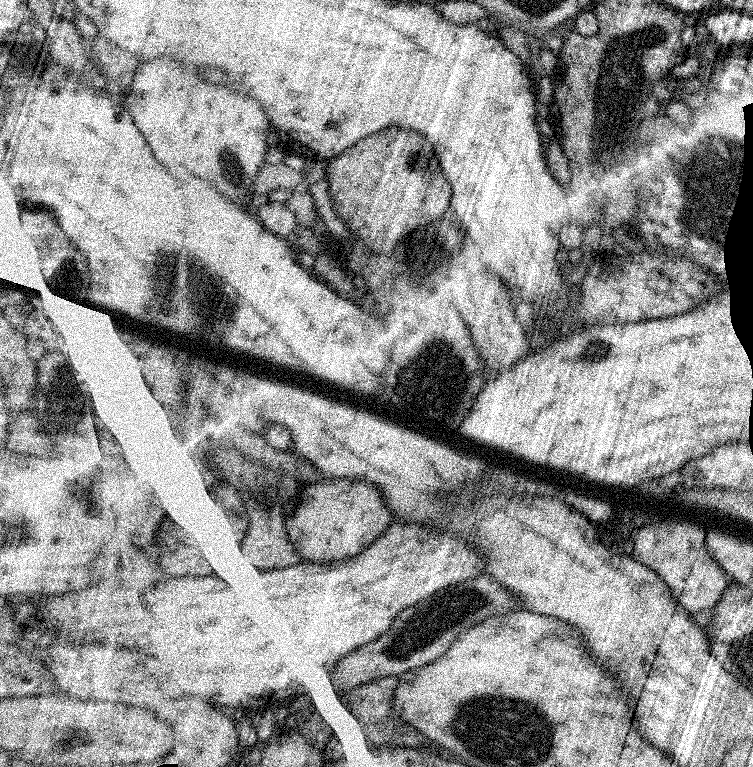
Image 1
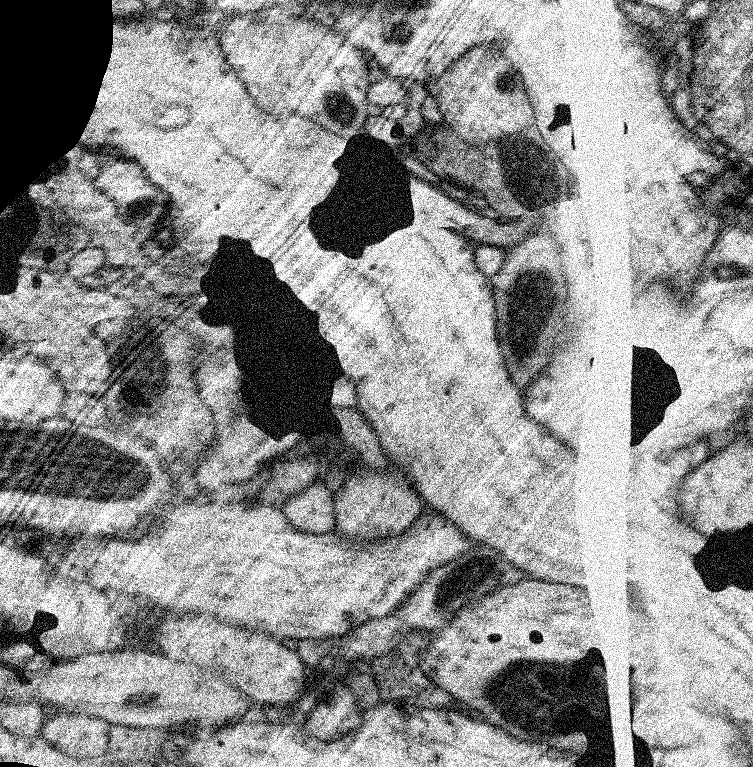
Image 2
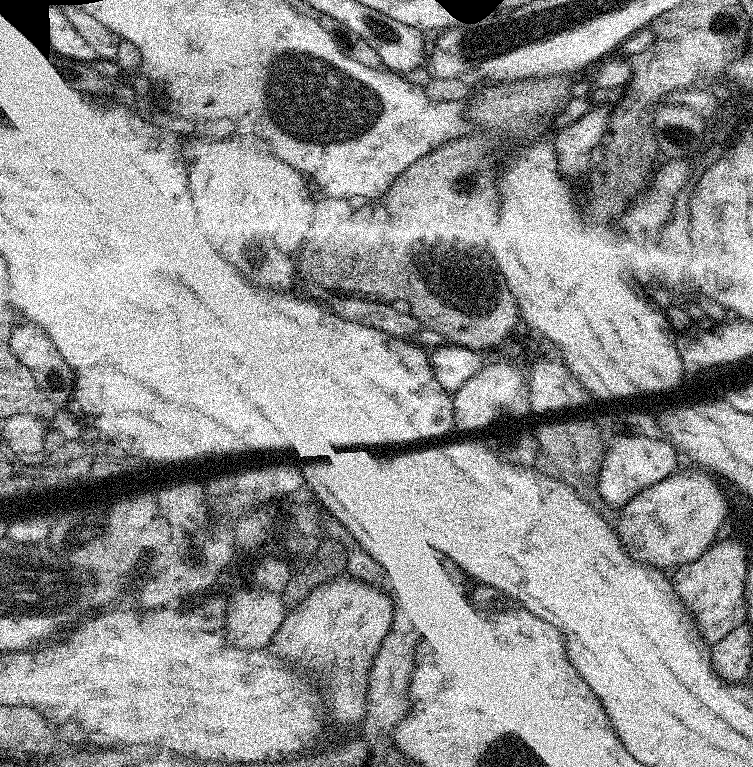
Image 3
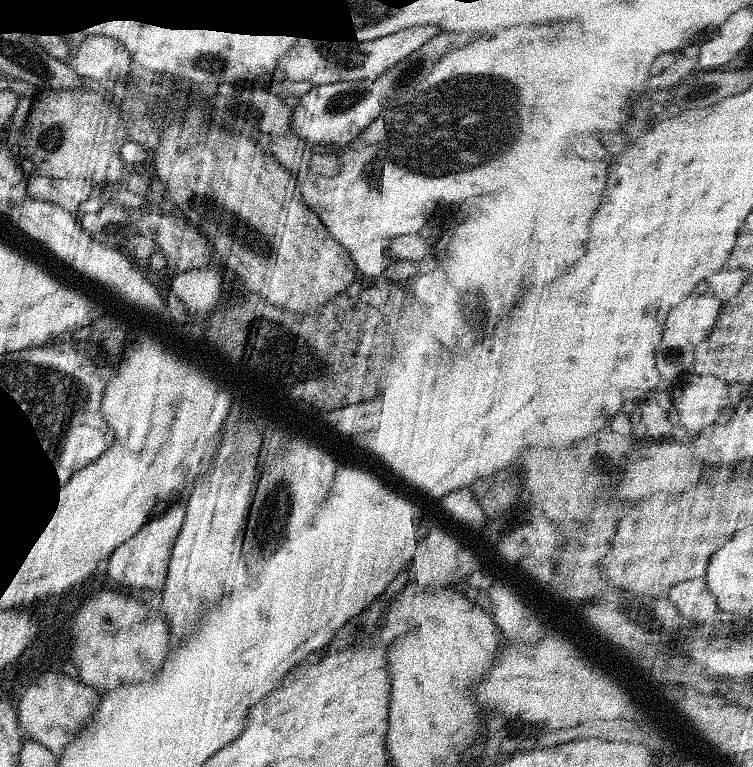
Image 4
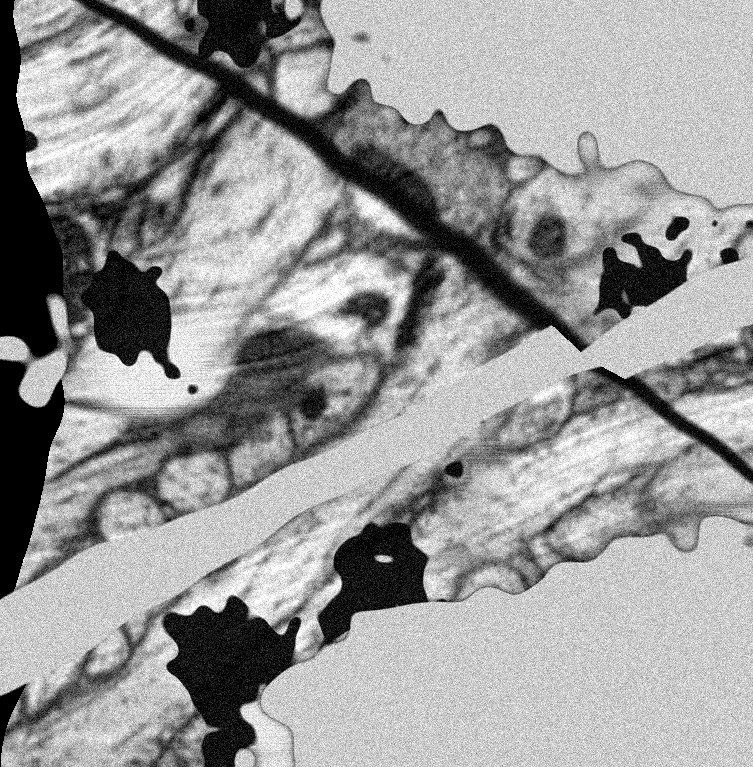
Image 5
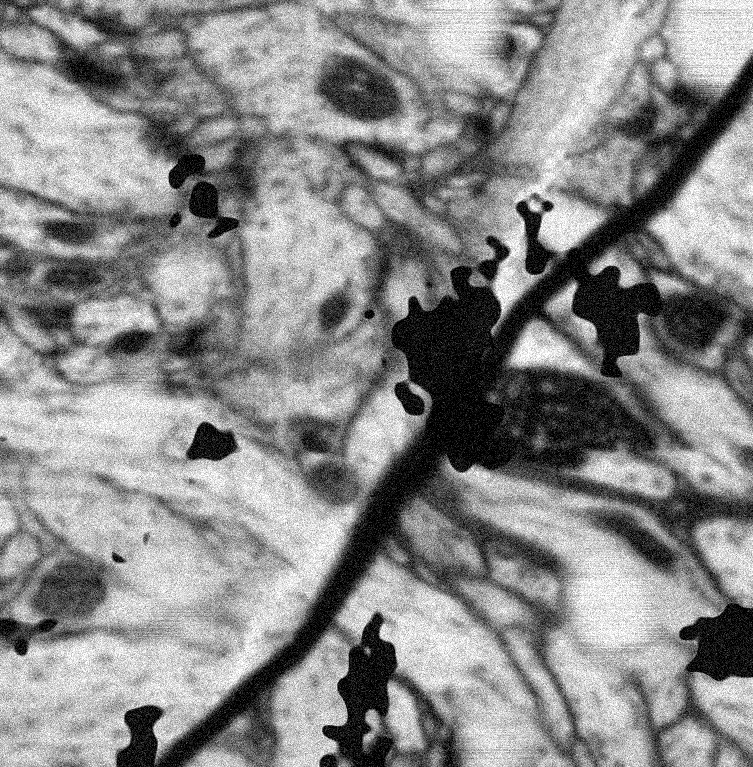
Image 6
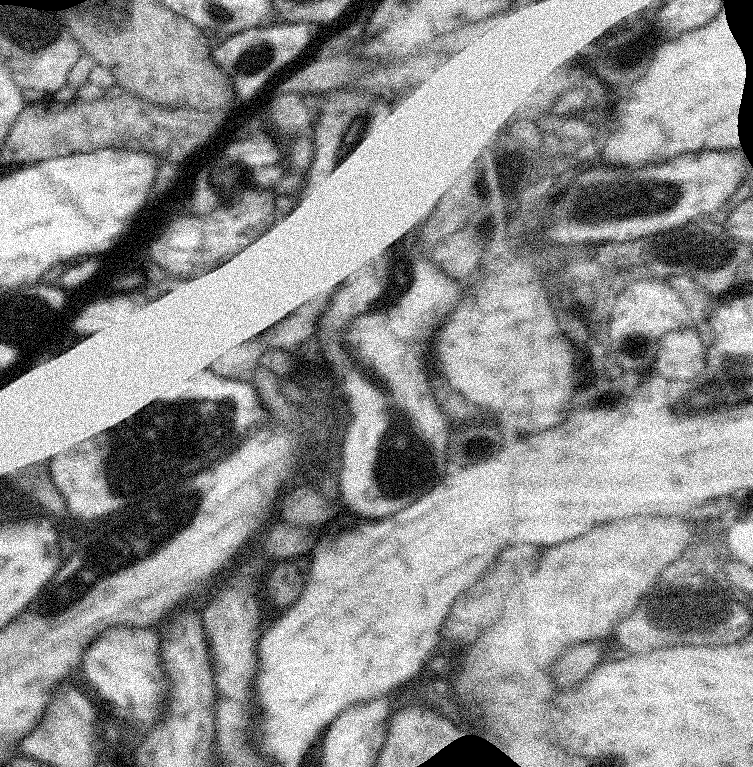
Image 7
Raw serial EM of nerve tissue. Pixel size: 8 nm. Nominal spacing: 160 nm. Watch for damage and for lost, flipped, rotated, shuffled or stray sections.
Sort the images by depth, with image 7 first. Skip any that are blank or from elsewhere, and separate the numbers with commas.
7, 6, 5, 4, 3, 2, 1

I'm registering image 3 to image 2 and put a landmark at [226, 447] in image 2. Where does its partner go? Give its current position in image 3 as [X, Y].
[181, 543]

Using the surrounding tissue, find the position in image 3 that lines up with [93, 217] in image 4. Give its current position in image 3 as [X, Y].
[679, 105]

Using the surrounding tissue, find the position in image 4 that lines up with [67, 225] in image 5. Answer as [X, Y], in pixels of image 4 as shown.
[38, 371]

